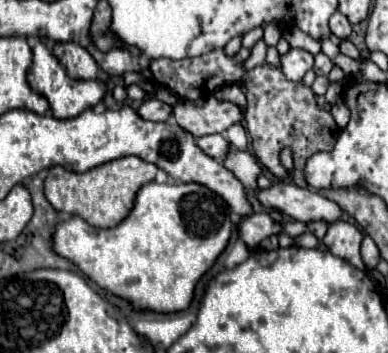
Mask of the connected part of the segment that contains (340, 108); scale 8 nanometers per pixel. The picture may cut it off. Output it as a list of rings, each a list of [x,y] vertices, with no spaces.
[[[337,101],[337,103],[331,107],[331,115],[333,115],[333,119],[337,121],[337,125],[339,125],[341,129],[349,123],[349,109],[343,105],[343,101]]]

